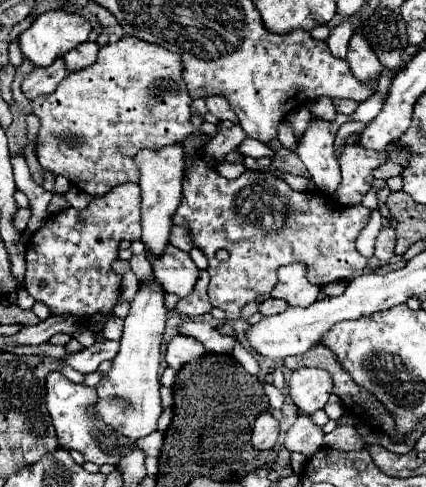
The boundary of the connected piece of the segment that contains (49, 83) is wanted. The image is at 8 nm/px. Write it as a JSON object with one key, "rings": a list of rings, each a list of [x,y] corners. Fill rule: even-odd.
{"rings":[[[58,59],[54,61],[50,67],[36,67],[22,83],[22,93],[26,95],[26,99],[34,99],[38,95],[48,95],[52,93],[58,83],[68,75],[64,61]]]}

